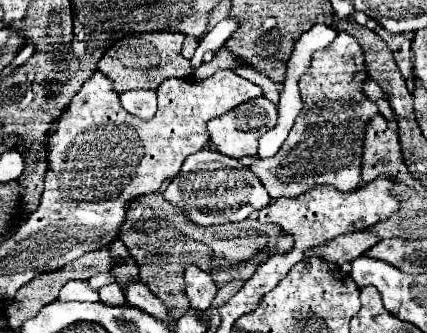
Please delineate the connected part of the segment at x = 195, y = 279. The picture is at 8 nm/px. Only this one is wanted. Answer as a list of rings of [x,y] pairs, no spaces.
[[[196,265],[186,267],[186,295],[190,299],[190,307],[198,311],[206,311],[216,297],[216,285],[208,273],[200,271]]]

